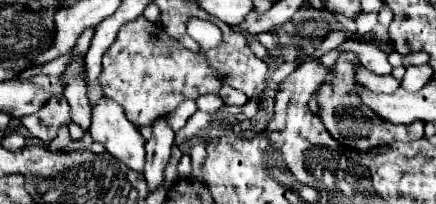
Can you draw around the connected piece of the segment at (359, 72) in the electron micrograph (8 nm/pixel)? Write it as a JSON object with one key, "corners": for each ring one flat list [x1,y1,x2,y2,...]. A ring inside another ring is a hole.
{"corners":[[362,65,356,69,355,79,374,93,394,93,400,87,392,75,376,75]]}

